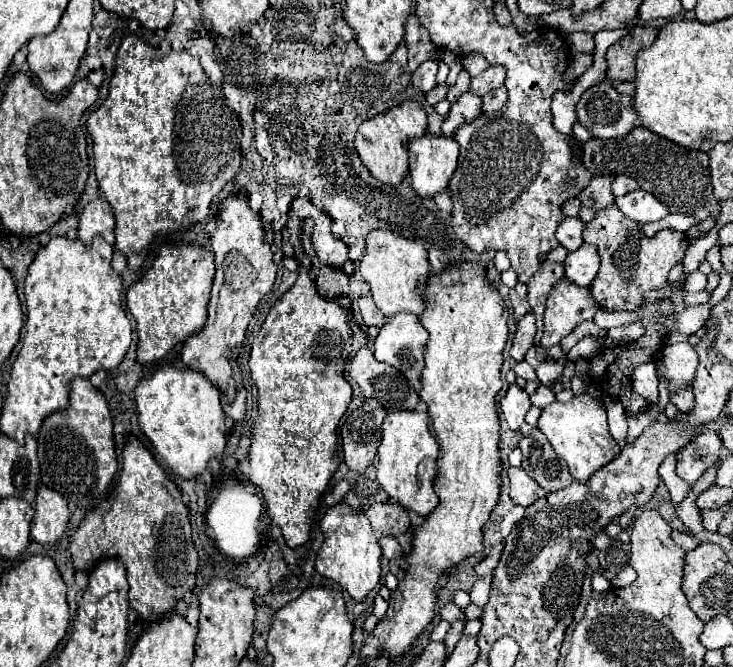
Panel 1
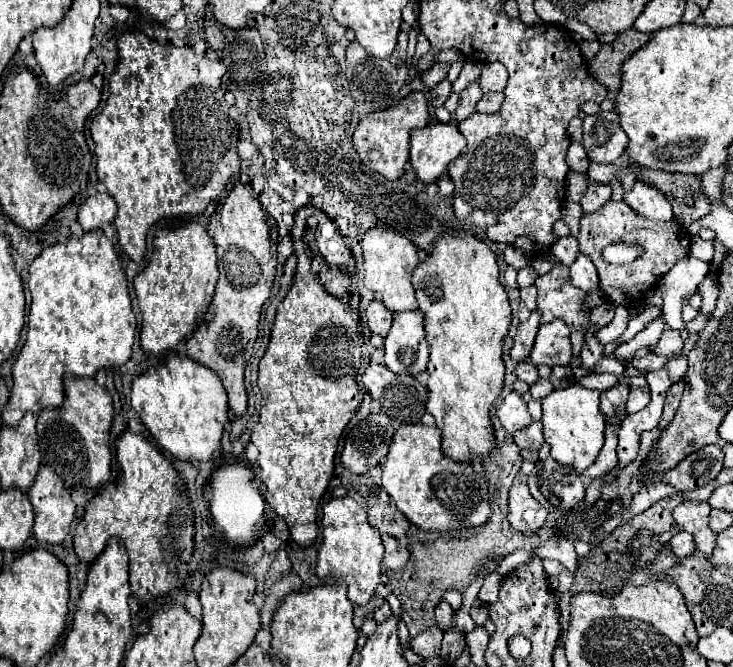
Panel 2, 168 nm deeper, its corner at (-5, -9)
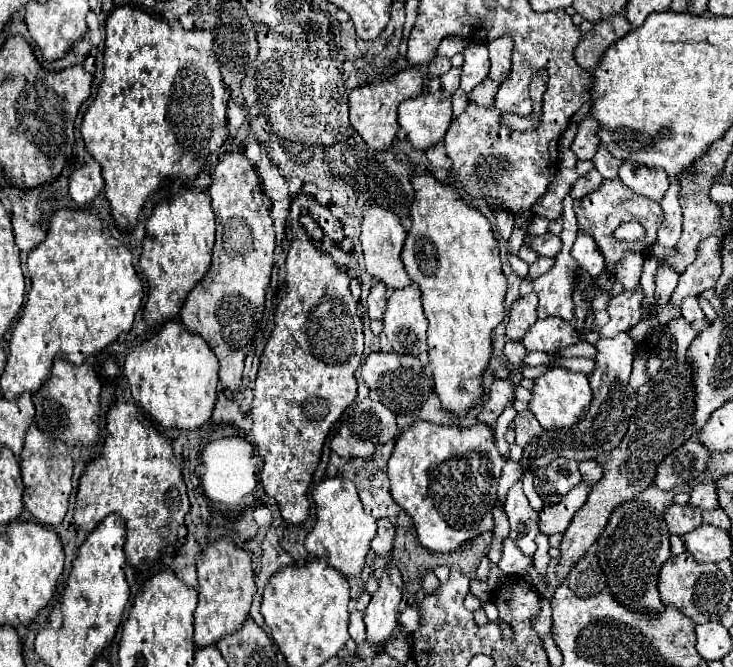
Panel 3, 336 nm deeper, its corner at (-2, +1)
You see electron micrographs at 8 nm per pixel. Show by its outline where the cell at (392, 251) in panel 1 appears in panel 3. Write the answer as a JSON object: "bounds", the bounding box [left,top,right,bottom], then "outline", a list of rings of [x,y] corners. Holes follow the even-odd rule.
{"bounds":[359,204,411,290],"outline":[[[367,204],[363,206],[361,210],[363,214],[363,220],[361,220],[361,234],[359,234],[359,240],[361,240],[361,248],[363,248],[363,260],[365,260],[365,268],[367,272],[385,282],[389,290],[397,290],[397,288],[405,288],[411,280],[399,260],[399,254],[401,254],[401,248],[405,244],[405,236],[407,236],[407,230],[403,228],[399,216],[391,210],[385,210],[381,206],[375,206],[375,204]]]}

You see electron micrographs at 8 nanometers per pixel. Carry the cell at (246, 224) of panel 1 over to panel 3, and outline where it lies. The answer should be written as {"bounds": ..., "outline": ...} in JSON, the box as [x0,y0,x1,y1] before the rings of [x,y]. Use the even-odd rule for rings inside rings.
{"bounds":[179,152,275,392],"outline":[[[225,152],[219,156],[209,196],[217,216],[217,238],[211,268],[187,294],[179,318],[191,332],[207,340],[221,366],[219,380],[233,392],[241,386],[243,360],[253,344],[255,326],[263,318],[265,290],[273,268],[275,230],[269,208],[263,204],[257,172],[243,152]]]}

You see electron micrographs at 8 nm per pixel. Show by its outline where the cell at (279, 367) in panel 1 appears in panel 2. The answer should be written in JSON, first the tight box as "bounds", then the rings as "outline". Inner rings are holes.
{"bounds":[252,248,362,548],"outline":[[[298,248],[296,254],[298,268],[294,284],[276,310],[268,350],[258,366],[262,410],[260,420],[252,430],[252,444],[256,444],[260,450],[258,476],[264,486],[264,500],[280,518],[284,518],[294,542],[306,548],[318,536],[318,502],[334,476],[334,456],[340,434],[356,414],[362,400],[362,392],[356,384],[356,372],[360,368],[360,332],[358,322],[346,310],[350,306],[342,304],[322,288],[318,276],[310,272],[310,258],[304,254],[304,250]]]}

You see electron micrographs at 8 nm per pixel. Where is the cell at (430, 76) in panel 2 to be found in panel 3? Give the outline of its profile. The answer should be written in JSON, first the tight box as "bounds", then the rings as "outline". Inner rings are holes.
{"bounds":[437,36,467,59],"outline":[[[449,36],[449,38],[445,38],[445,40],[441,42],[441,46],[439,46],[437,54],[439,54],[439,56],[445,56],[445,58],[450,59],[453,54],[463,52],[463,50],[465,50],[465,46],[467,46],[467,38]]]}

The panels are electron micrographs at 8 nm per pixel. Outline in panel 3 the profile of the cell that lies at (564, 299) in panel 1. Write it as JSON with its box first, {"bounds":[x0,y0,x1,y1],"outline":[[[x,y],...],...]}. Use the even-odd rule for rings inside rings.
{"bounds":[523,318,579,352],"outline":[[[539,318],[523,336],[523,346],[527,350],[539,350],[539,352],[557,352],[565,346],[577,344],[579,336],[571,322],[565,322],[561,318]]]}

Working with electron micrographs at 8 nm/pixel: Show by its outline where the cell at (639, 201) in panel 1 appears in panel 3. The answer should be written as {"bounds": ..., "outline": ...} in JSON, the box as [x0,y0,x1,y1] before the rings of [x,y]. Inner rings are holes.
{"bounds":[619,160,669,202],"outline":[[[625,160],[619,166],[619,180],[625,186],[629,186],[633,192],[647,196],[655,202],[659,202],[669,188],[665,170],[655,170],[655,168],[649,168],[631,160]]]}

